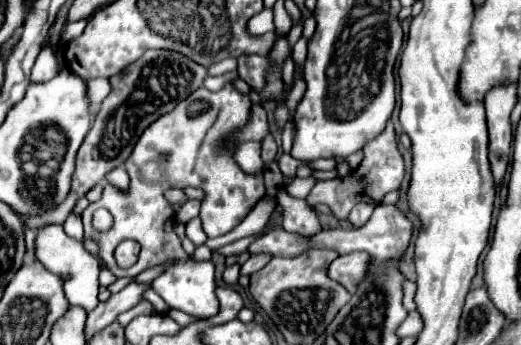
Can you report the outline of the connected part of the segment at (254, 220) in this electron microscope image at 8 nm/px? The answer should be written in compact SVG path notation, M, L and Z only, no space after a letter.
M265 196L249 212L246 218L231 232L214 239L207 239L204 245L212 250L230 244L241 238L260 233L274 212L276 199Z

